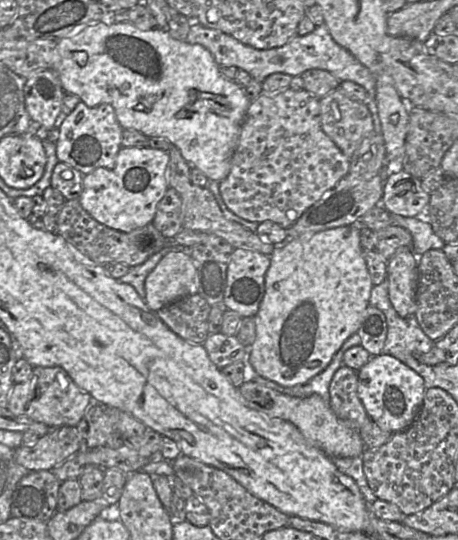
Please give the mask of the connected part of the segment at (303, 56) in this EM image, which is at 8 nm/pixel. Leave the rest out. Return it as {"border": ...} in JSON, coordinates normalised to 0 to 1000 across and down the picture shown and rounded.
{"border":[[[417,39],[406,76],[417,81],[434,81],[459,94],[476,122],[513,122],[544,135],[555,148],[570,156],[596,135],[622,135],[642,143],[651,139],[657,141],[666,131],[679,128],[712,130],[742,152],[769,150],[801,169],[803,187],[799,196],[812,213],[817,243],[823,248],[832,248],[832,228],[819,185],[821,150],[814,137],[758,91],[742,85],[727,72],[710,43],[690,50],[683,59],[670,65],[655,67],[646,63],[624,81],[581,93],[552,89],[493,61],[472,54],[456,54],[428,39]]]}

